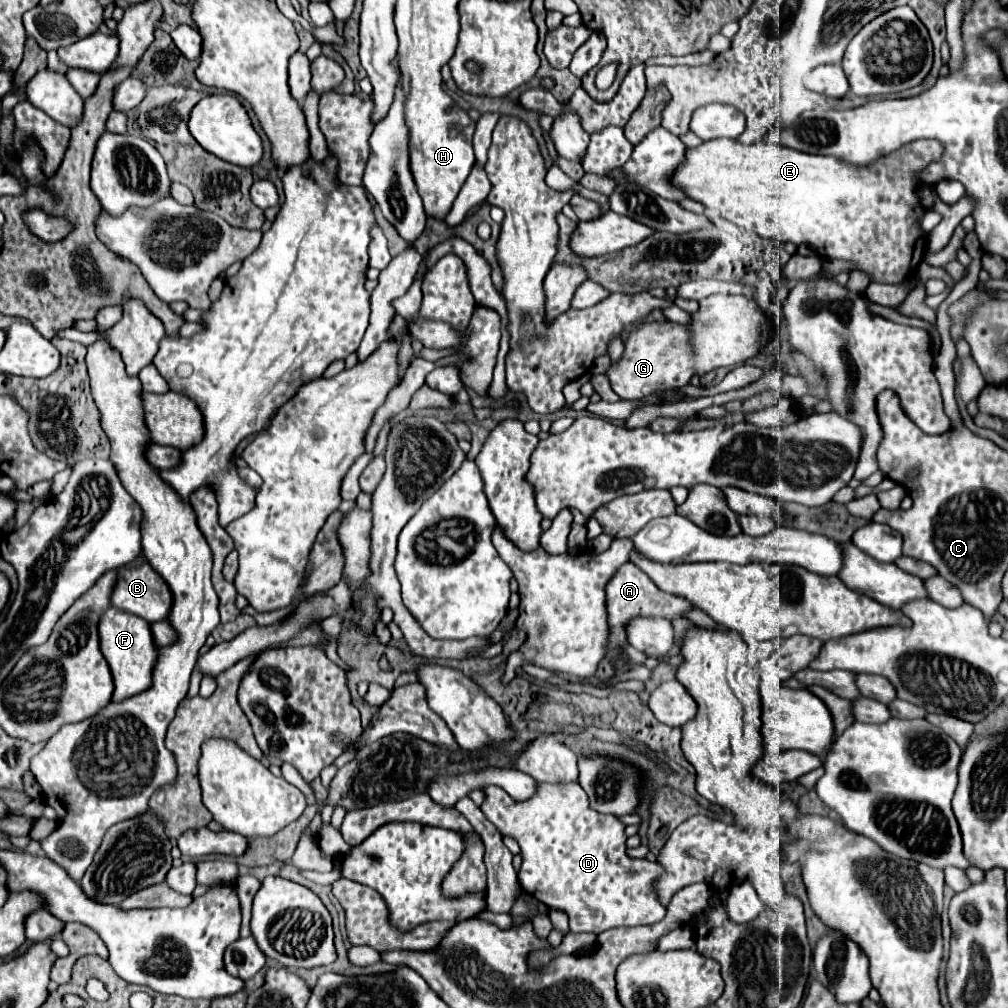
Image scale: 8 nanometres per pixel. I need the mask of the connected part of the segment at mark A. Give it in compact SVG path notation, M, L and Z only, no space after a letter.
M626 563L622 565L614 575L612 579L608 581L606 585L606 607L608 607L608 625L610 625L610 641L614 645L626 641L626 623L632 619L632 617L638 617L638 615L650 615L650 617L662 617L662 619L674 619L678 617L680 613L688 611L692 605L684 599L684 597L678 597L678 595L672 595L672 593L666 593L662 589L658 589L650 577L646 573L642 573L636 565L632 563Z

